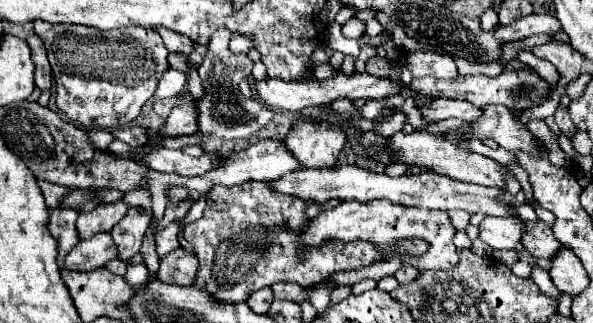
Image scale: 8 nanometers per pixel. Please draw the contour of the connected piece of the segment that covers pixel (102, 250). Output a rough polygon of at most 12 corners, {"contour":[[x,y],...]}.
{"contour":[[98,233],[72,247],[66,267],[102,269],[118,259],[110,233]]}

